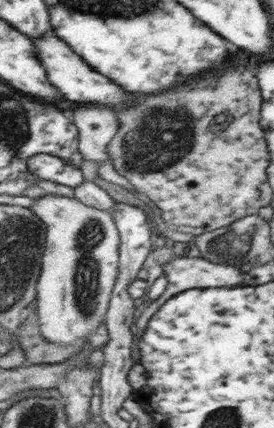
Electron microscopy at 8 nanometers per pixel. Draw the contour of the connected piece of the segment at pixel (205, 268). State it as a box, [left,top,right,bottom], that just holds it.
[132,252,246,364]

